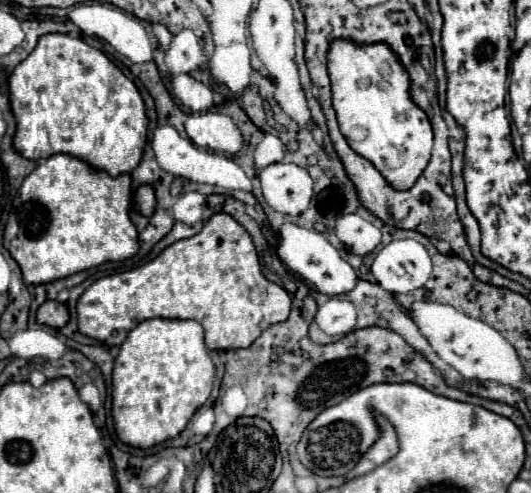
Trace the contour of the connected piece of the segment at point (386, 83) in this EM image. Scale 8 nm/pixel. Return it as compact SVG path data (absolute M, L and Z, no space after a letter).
M334 41L334 45L330 45L330 53L328 53L328 75L330 75L330 83L332 83L332 103L336 109L336 117L338 117L338 125L342 135L346 137L348 145L362 157L366 157L380 173L382 177L386 177L386 181L390 181L390 185L394 185L394 189L410 189L418 177L424 173L428 161L430 161L430 153L434 147L434 131L430 125L430 119L426 117L426 113L422 113L422 109L418 109L418 105L414 105L414 99L410 97L410 75L406 73L406 69L402 69L402 65L398 65L398 57L394 57L394 49L390 49L390 45L382 45L382 43L374 43L374 45L354 45L354 41Z

